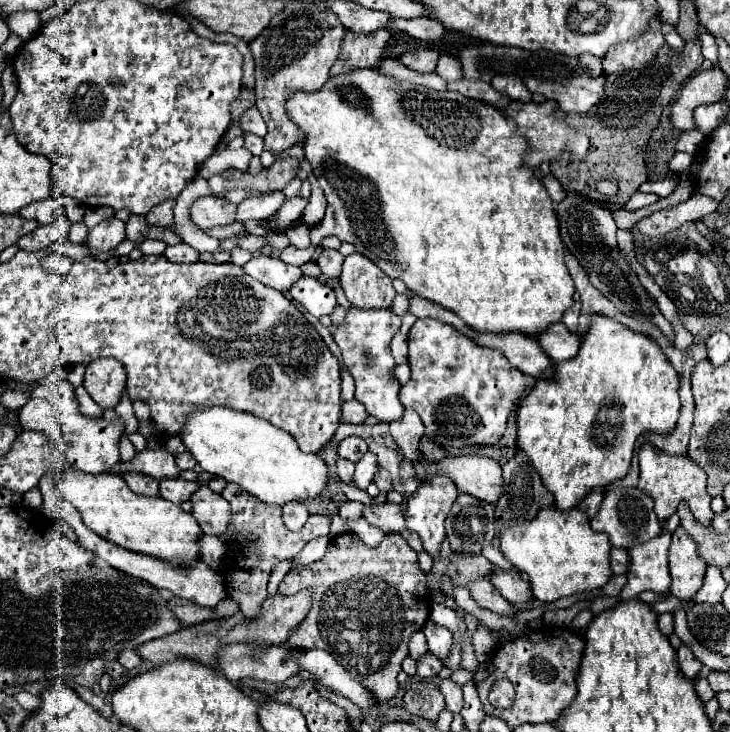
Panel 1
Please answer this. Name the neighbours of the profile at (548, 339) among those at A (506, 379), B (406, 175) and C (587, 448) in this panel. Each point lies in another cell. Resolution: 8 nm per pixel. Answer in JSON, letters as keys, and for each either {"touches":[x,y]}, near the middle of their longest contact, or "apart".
{"A":"apart","B":{"touches":[548,328]},"C":{"touches":[561,361]}}

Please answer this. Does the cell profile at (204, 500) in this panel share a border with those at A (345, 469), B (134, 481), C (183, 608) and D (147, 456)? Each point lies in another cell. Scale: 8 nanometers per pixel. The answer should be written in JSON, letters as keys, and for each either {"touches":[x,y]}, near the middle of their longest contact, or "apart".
{"A":"apart","B":"apart","C":"apart","D":"apart"}

